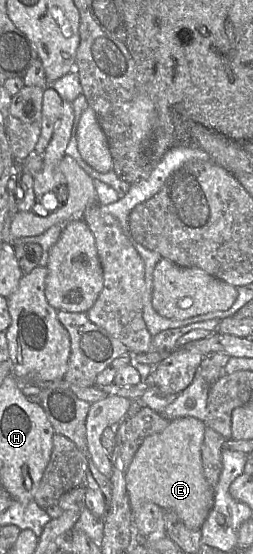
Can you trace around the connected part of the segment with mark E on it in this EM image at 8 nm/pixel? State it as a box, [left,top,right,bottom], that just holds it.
[126,417,216,529]

